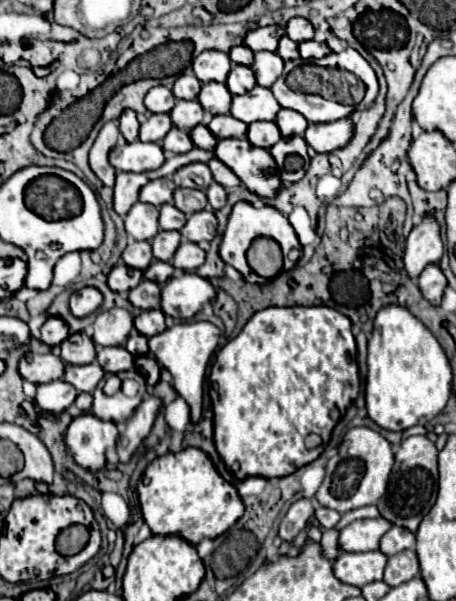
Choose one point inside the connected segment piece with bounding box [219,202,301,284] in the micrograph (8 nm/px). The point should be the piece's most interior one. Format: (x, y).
(246, 222)

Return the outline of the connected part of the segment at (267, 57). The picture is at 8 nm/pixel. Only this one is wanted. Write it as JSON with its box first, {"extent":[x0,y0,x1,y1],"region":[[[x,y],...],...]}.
{"extent":[251,52,283,86],"region":[[[257,52],[255,62],[251,64],[259,86],[271,86],[283,72],[283,60],[277,52]]]}

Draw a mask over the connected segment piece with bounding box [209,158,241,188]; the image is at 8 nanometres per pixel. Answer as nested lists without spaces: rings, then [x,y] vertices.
[[[211,158],[209,160],[209,168],[211,168],[211,172],[213,172],[213,178],[215,178],[215,182],[219,182],[221,186],[225,186],[225,188],[229,188],[229,186],[237,186],[241,180],[233,174],[233,170],[231,168],[227,168],[221,160],[217,160],[217,158]]]

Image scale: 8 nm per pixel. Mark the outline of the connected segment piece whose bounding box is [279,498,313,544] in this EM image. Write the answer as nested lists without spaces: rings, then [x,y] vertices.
[[[301,498],[295,504],[291,504],[291,508],[287,510],[285,518],[279,524],[279,538],[283,542],[293,544],[295,536],[305,528],[305,522],[313,516],[313,506],[309,500]]]

